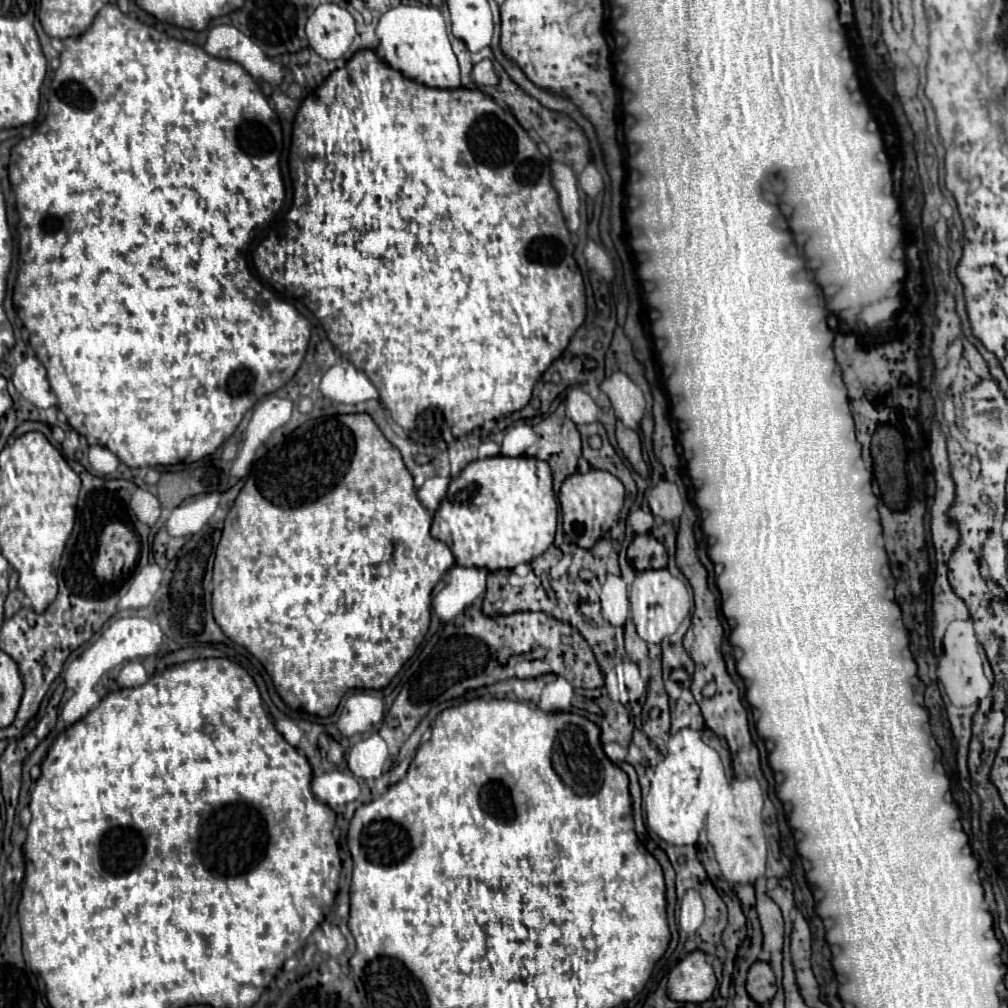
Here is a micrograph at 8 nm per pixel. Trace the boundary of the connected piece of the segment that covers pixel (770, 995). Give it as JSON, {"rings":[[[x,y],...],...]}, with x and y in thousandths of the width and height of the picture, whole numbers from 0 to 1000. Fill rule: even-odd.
{"rings":[[[750,953],[744,959],[740,983],[752,997],[758,997],[758,995],[768,991],[768,987],[770,987],[770,971],[768,971],[768,963],[764,961],[762,955]]]}

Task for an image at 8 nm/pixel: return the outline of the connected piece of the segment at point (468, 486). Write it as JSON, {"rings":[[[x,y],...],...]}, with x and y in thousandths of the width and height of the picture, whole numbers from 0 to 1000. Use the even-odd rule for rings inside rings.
{"rings":[[[488,453],[464,459],[458,469],[446,477],[444,489],[431,509],[429,533],[440,537],[456,563],[478,563],[484,566],[510,564],[538,551],[550,537],[554,498],[549,485],[548,467],[542,457],[528,453]]]}

